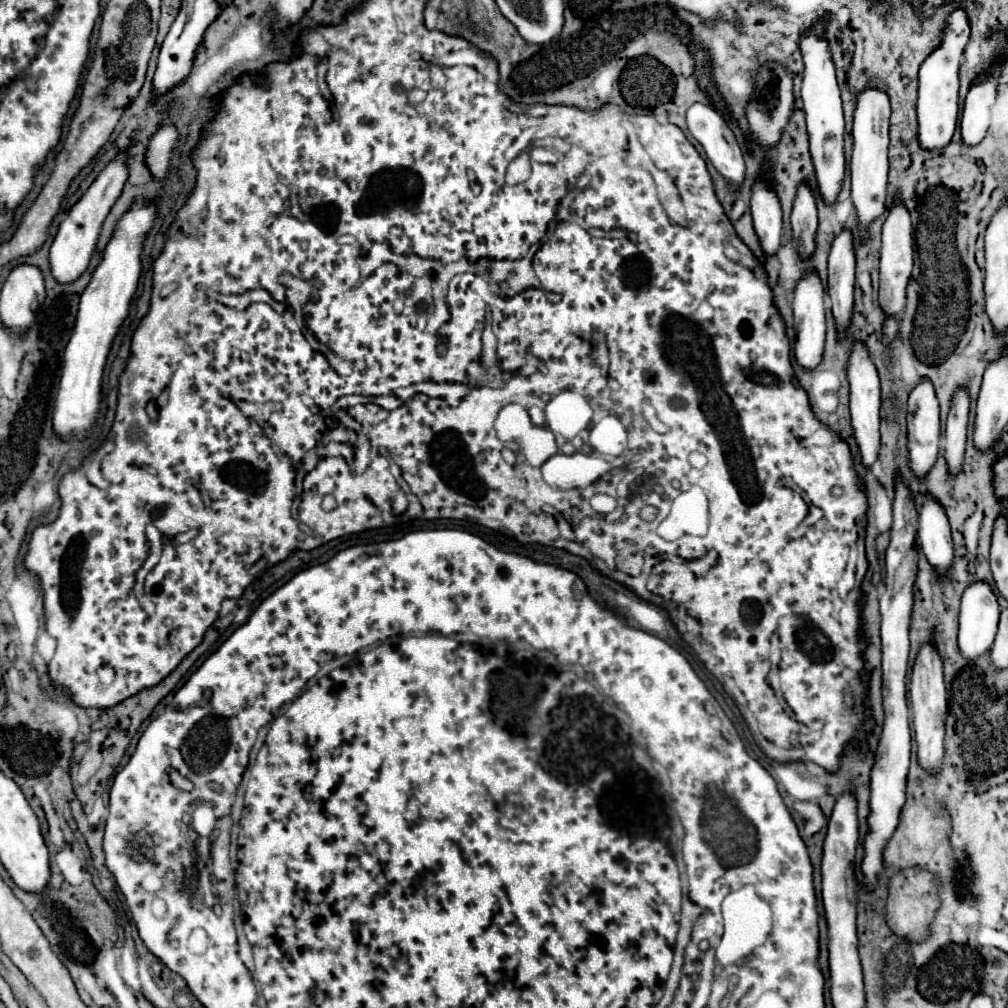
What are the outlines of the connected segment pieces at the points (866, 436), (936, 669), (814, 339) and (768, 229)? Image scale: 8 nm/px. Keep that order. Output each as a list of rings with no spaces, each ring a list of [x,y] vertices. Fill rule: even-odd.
[[[855,344],[853,346],[853,352],[849,356],[847,376],[849,376],[849,384],[851,384],[851,426],[853,426],[853,436],[855,436],[855,442],[859,446],[863,466],[867,466],[871,470],[871,466],[875,464],[875,460],[879,456],[879,442],[881,442],[881,436],[879,436],[879,404],[881,404],[879,392],[881,392],[881,388],[879,388],[879,376],[877,376],[875,364],[869,358],[869,352],[867,352],[865,344]]]
[[[925,644],[917,656],[917,662],[913,666],[911,674],[911,718],[913,718],[913,730],[915,730],[915,742],[917,742],[917,760],[919,766],[929,772],[931,776],[941,772],[941,760],[943,760],[943,736],[945,736],[945,716],[947,716],[947,692],[943,682],[943,662],[935,646]]]
[[[815,272],[805,274],[795,290],[793,330],[797,334],[795,360],[803,370],[815,370],[825,346],[825,304],[823,286]]]
[[[763,180],[753,184],[751,214],[763,254],[765,256],[777,254],[781,246],[781,206],[777,202],[777,196],[771,190],[767,190]]]

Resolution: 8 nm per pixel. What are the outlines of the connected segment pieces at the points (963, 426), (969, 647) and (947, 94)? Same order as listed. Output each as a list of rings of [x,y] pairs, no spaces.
[[[959,390],[953,398],[953,406],[945,426],[943,456],[949,474],[959,474],[963,468],[963,454],[967,446],[967,422],[969,422],[969,396]]]
[[[975,582],[961,598],[959,652],[965,660],[979,660],[991,646],[997,632],[1001,608],[987,582]]]
[[[955,10],[943,30],[943,42],[941,46],[921,64],[919,70],[919,102],[917,102],[917,122],[919,122],[919,146],[923,150],[941,150],[945,148],[953,132],[957,128],[957,116],[959,116],[959,58],[965,50],[965,44],[969,40],[969,24],[963,10]]]

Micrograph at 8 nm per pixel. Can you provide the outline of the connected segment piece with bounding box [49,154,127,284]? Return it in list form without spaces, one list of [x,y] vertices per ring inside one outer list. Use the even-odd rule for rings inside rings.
[[[119,154],[107,168],[97,176],[97,180],[91,184],[91,188],[81,196],[81,200],[71,208],[67,218],[61,222],[57,236],[51,244],[51,274],[59,284],[73,284],[89,266],[101,224],[105,216],[109,214],[111,206],[119,198],[123,184],[127,180],[127,168],[125,168],[125,154]]]

